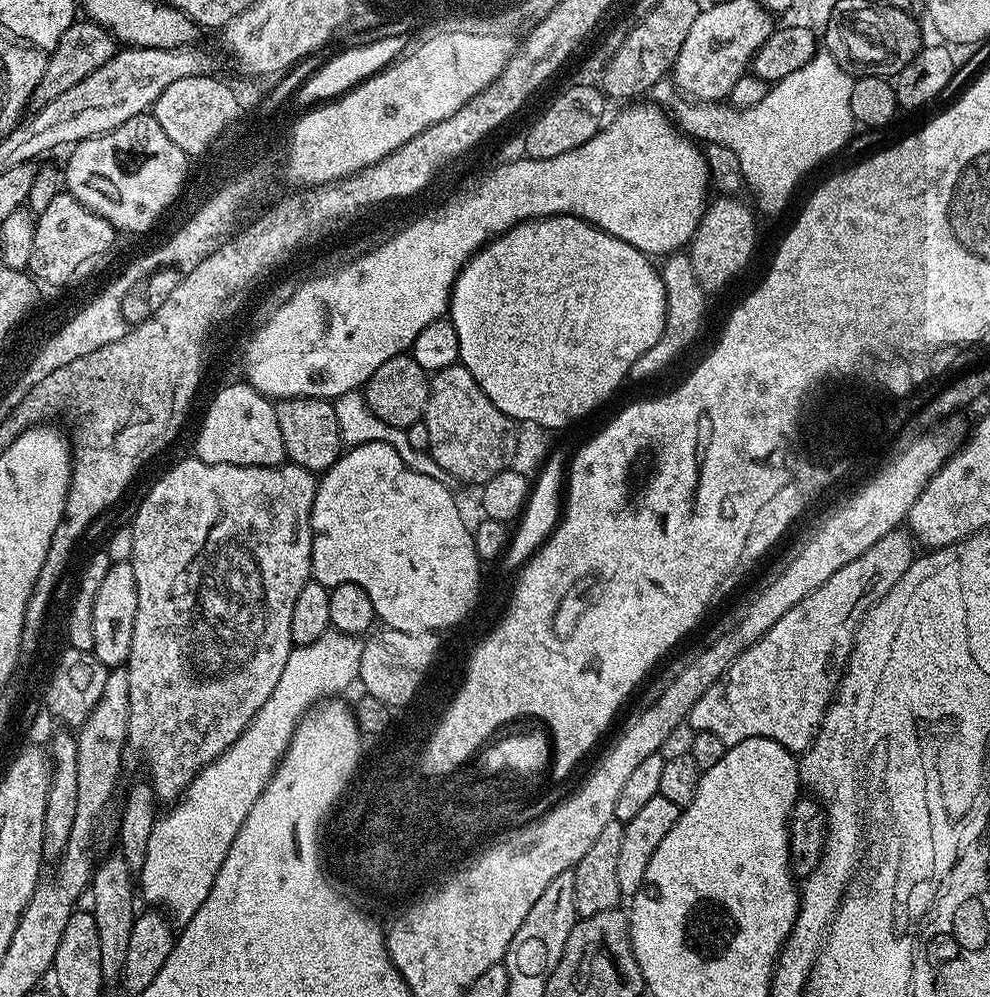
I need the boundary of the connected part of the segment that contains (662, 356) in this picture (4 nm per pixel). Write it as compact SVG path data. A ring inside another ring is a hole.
M672 254L663 261L663 264L659 269L658 278L664 283L664 329L658 342L654 342L654 346L650 346L650 350L646 350L646 354L642 354L638 362L634 362L630 373L633 381L644 380L647 376L662 371L699 334L700 327L704 324L706 293L694 274L690 258L687 254Z

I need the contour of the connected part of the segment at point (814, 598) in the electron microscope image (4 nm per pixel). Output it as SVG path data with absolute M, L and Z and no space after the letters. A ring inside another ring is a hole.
M897 530L878 538L870 550L865 550L854 558L854 562L846 562L838 574L830 574L818 590L814 590L802 602L795 604L758 642L754 642L741 656L728 667L723 677L709 688L690 710L687 723L693 724L696 732L718 734L726 746L746 742L746 738L761 736L770 738L786 750L794 754L807 752L809 746L816 740L816 733L824 721L824 713L828 711L843 677L844 669L848 667L848 659L856 641L856 627L866 613L880 600L885 599L888 591L895 586L898 578L913 566L912 559L918 551L914 537L907 530Z

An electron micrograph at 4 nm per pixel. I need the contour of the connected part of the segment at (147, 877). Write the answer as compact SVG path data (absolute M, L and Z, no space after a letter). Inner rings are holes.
M329 630L309 644L293 647L290 658L286 658L286 666L282 670L282 678L278 678L278 686L274 686L274 694L266 698L262 710L246 726L246 730L218 759L210 762L198 772L188 783L183 796L171 805L168 813L157 819L150 830L150 846L146 846L146 862L138 874L138 892L141 897L149 900L149 905L163 906L176 922L186 922L194 918L198 906L206 902L206 894L210 894L210 886L214 886L214 878L218 878L218 870L222 870L222 862L226 862L226 854L238 834L242 830L242 822L246 822L246 814L250 814L250 806L258 802L262 790L276 773L280 759L288 749L289 742L300 719L321 703L325 698L336 698L353 683L357 683L362 662L364 640L359 636L342 634Z

